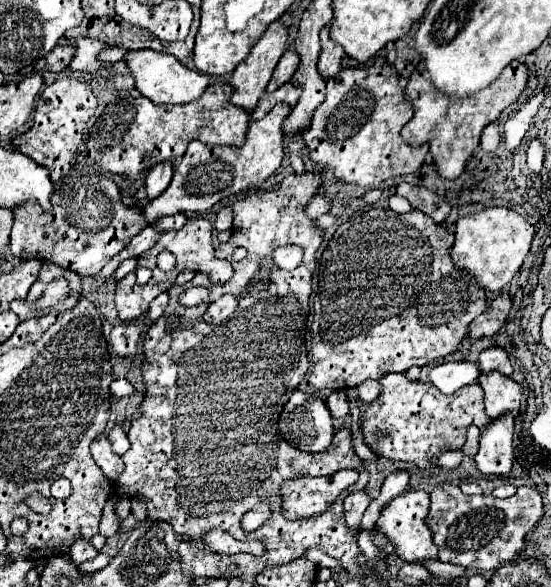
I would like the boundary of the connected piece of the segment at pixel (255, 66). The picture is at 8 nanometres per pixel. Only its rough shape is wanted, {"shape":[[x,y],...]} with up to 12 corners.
{"shape":[[273,22],[231,74],[231,102],[249,114],[285,52]]}

